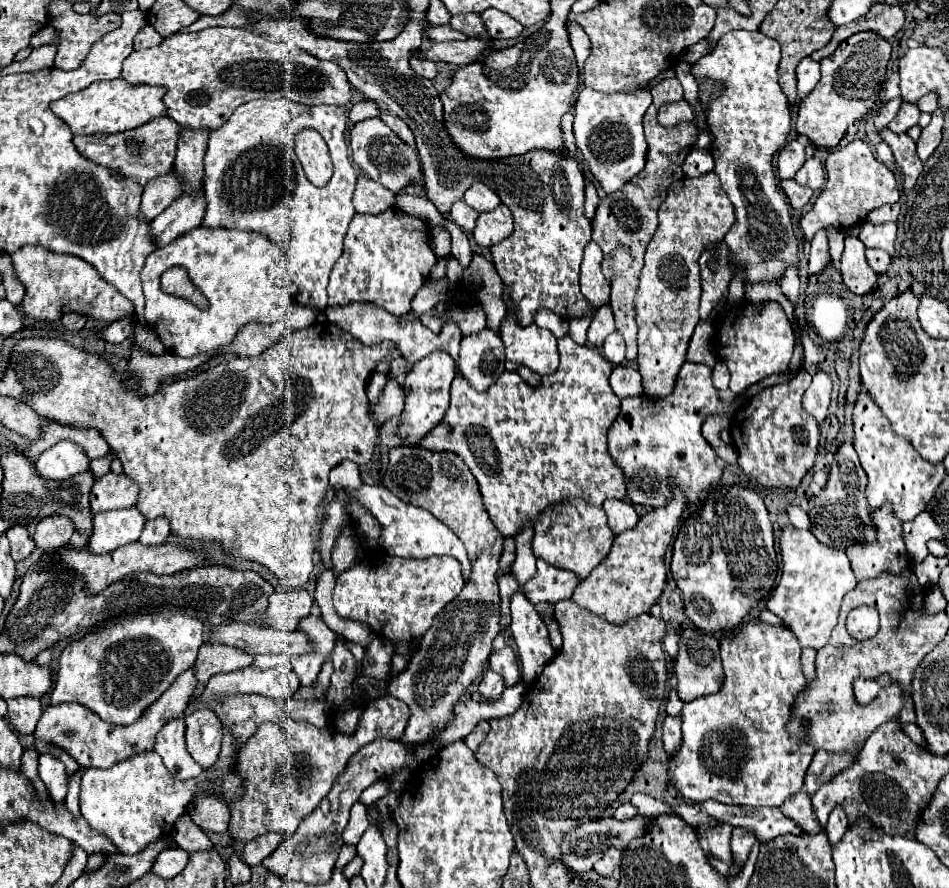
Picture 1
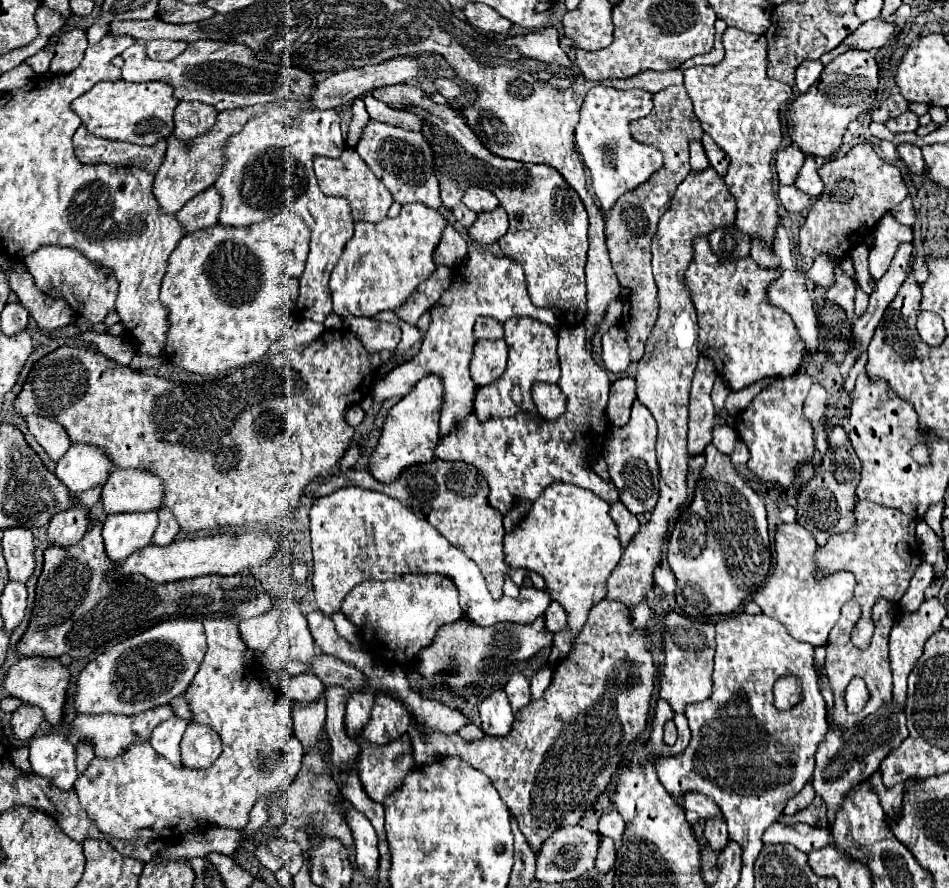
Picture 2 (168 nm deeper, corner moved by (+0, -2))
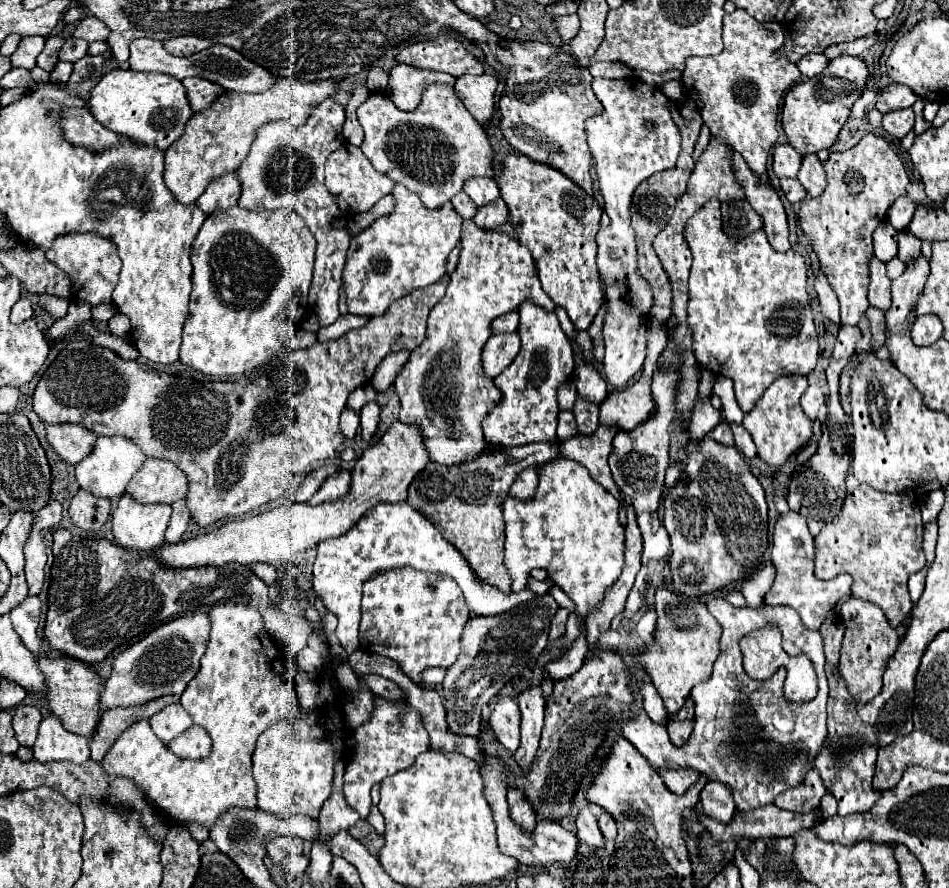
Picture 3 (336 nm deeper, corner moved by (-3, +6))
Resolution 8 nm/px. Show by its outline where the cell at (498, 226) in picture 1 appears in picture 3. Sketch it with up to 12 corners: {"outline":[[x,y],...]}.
{"outline":[[503,198],[485,204],[473,216],[483,230],[497,230],[507,222]]}

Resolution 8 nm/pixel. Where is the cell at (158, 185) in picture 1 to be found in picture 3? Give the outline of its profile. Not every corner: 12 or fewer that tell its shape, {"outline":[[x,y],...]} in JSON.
{"outline":[[341,78],[221,94],[165,150],[167,188],[195,204],[259,126],[335,96]]}

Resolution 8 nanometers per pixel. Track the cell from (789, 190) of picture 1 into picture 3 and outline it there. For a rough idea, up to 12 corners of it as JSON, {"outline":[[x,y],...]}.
{"outline":[[781,180],[781,190],[791,204],[807,198],[805,188],[799,180]]}

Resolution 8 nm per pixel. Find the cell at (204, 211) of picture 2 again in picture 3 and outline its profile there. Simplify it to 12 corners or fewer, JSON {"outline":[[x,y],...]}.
{"outline":[[231,172],[211,182],[195,204],[203,214],[227,210],[239,198]]}

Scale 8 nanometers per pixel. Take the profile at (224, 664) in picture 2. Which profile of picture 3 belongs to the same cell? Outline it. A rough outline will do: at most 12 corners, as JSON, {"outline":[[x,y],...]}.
{"outline":[[249,604],[213,606],[181,694],[213,750],[131,724],[99,762],[185,826],[255,808],[259,734],[295,682]]}

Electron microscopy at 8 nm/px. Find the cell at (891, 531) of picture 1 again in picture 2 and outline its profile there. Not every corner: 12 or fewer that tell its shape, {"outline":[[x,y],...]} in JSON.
{"outline":[[856,502],[850,532],[818,548],[816,578],[856,576],[870,614],[898,604],[922,562],[918,520]]}

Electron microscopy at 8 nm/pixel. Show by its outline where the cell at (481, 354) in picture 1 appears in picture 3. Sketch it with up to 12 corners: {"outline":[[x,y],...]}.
{"outline":[[493,334],[483,372],[499,376],[519,352],[519,334]]}

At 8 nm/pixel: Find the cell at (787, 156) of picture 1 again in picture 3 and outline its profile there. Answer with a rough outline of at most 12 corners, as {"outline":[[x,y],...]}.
{"outline":[[791,144],[773,152],[777,178],[795,178],[803,156]]}

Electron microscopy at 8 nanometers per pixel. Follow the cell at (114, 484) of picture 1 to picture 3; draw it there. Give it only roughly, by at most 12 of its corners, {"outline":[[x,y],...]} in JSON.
{"outline":[[147,458],[125,494],[139,502],[173,504],[187,494],[175,464]]}

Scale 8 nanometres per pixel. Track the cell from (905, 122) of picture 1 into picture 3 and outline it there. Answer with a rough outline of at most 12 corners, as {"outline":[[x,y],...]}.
{"outline":[[913,108],[883,116],[883,128],[895,138],[911,132]]}

